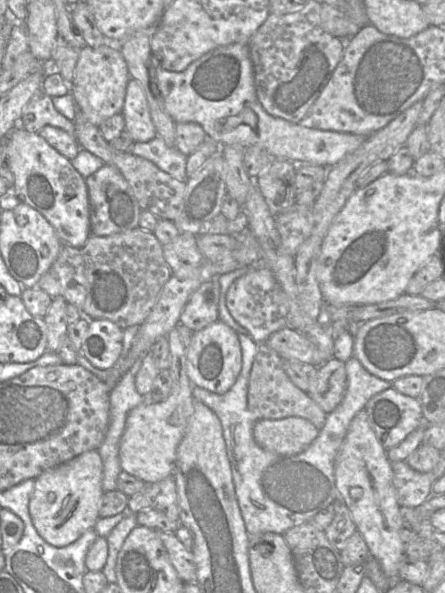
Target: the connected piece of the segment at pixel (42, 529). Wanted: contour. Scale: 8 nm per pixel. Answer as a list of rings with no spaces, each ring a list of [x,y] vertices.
[[[97,450],[84,452],[40,474],[29,501],[29,513],[38,534],[55,547],[65,547],[93,529],[100,518],[102,480],[103,462]]]

